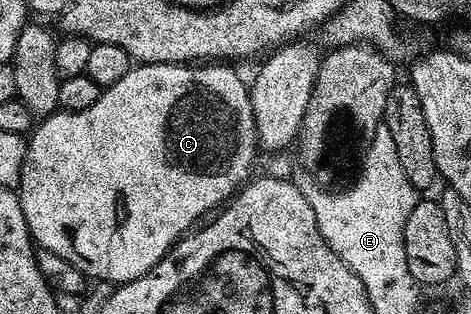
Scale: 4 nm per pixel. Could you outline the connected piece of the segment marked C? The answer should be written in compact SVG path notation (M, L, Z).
M185 63L183 65L137 64L118 83L107 86L101 92L98 103L86 107L86 111L56 111L45 116L44 121L31 130L27 138L28 150L22 163L22 175L18 196L22 215L28 224L33 242L39 248L62 255L66 263L74 263L85 278L97 277L100 281L123 283L146 275L168 254L168 250L197 224L203 213L219 210L253 176L252 164L256 161L258 138L252 106L252 94L247 80L243 81L228 63Z

